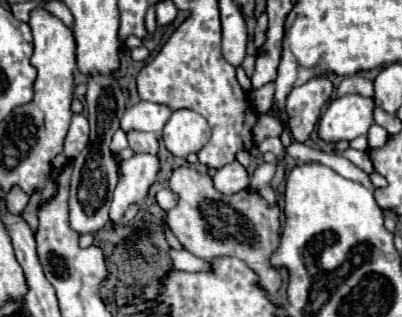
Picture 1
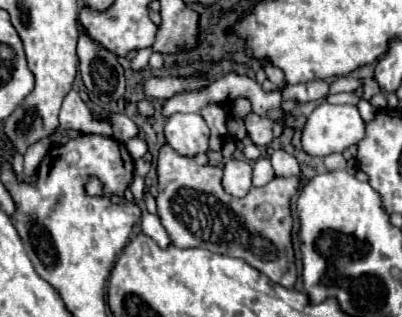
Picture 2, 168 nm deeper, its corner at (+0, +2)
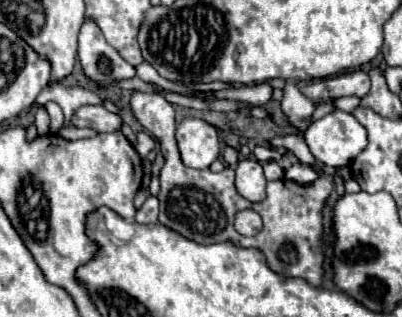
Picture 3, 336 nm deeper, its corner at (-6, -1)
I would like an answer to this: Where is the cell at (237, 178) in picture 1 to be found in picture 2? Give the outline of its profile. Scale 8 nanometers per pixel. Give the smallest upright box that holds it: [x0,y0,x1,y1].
[223,159,251,197]

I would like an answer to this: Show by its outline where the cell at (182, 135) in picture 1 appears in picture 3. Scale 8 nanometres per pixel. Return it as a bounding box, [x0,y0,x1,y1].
[177,118,219,168]

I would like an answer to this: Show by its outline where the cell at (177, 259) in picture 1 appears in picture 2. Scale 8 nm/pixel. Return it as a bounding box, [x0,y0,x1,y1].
[141,211,171,247]

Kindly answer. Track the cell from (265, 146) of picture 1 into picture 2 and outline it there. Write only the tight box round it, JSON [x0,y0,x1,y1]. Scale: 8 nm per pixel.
[271,149,299,177]

